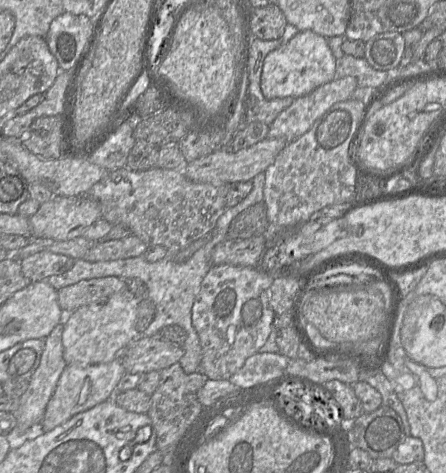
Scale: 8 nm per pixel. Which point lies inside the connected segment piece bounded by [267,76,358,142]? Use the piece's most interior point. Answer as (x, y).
(294, 121)

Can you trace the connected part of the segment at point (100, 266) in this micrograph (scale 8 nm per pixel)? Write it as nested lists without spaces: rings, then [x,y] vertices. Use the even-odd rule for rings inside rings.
[[[261,172],[252,179],[253,188],[249,195],[239,204],[232,208],[227,208],[225,212],[217,220],[216,226],[209,234],[210,240],[198,249],[192,257],[184,263],[176,263],[172,261],[172,256],[167,251],[167,256],[157,262],[150,263],[143,256],[111,260],[100,262],[89,262],[84,259],[77,259],[73,267],[60,275],[50,276],[43,280],[47,281],[57,291],[63,287],[67,287],[78,283],[82,280],[94,278],[102,278],[114,276],[121,279],[138,278],[143,281],[148,288],[148,299],[152,300],[155,305],[155,318],[149,327],[144,331],[144,336],[154,336],[163,327],[168,325],[179,325],[186,331],[186,340],[183,344],[184,355],[179,360],[183,371],[186,374],[192,374],[200,370],[202,360],[202,347],[197,331],[192,324],[192,307],[197,296],[203,278],[208,271],[213,267],[212,251],[217,244],[225,240],[225,234],[228,231],[228,226],[238,213],[255,204],[256,202],[264,201],[264,185],[265,173]]]

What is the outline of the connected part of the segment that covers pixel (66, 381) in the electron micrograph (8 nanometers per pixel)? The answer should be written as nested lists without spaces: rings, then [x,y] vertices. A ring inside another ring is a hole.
[[[119,358],[101,364],[68,364],[64,368],[39,425],[38,431],[48,432],[74,415],[112,399],[121,377],[126,373]]]

